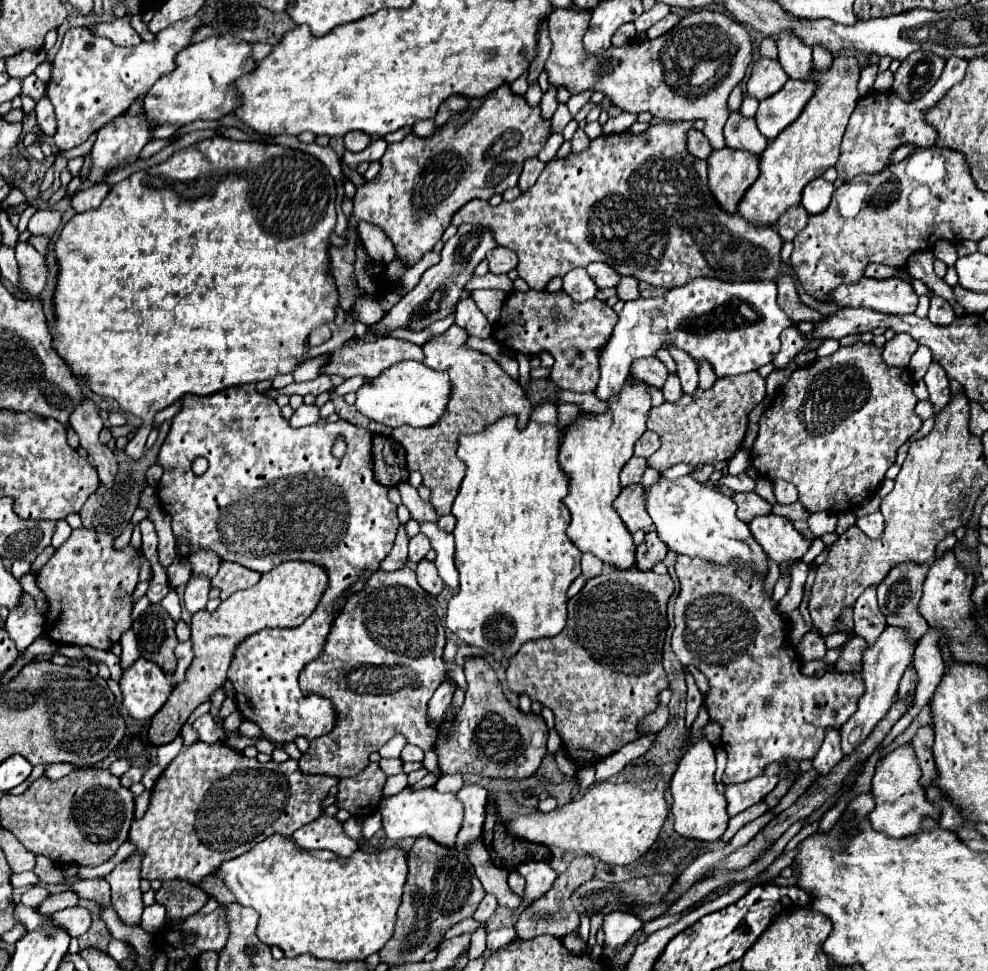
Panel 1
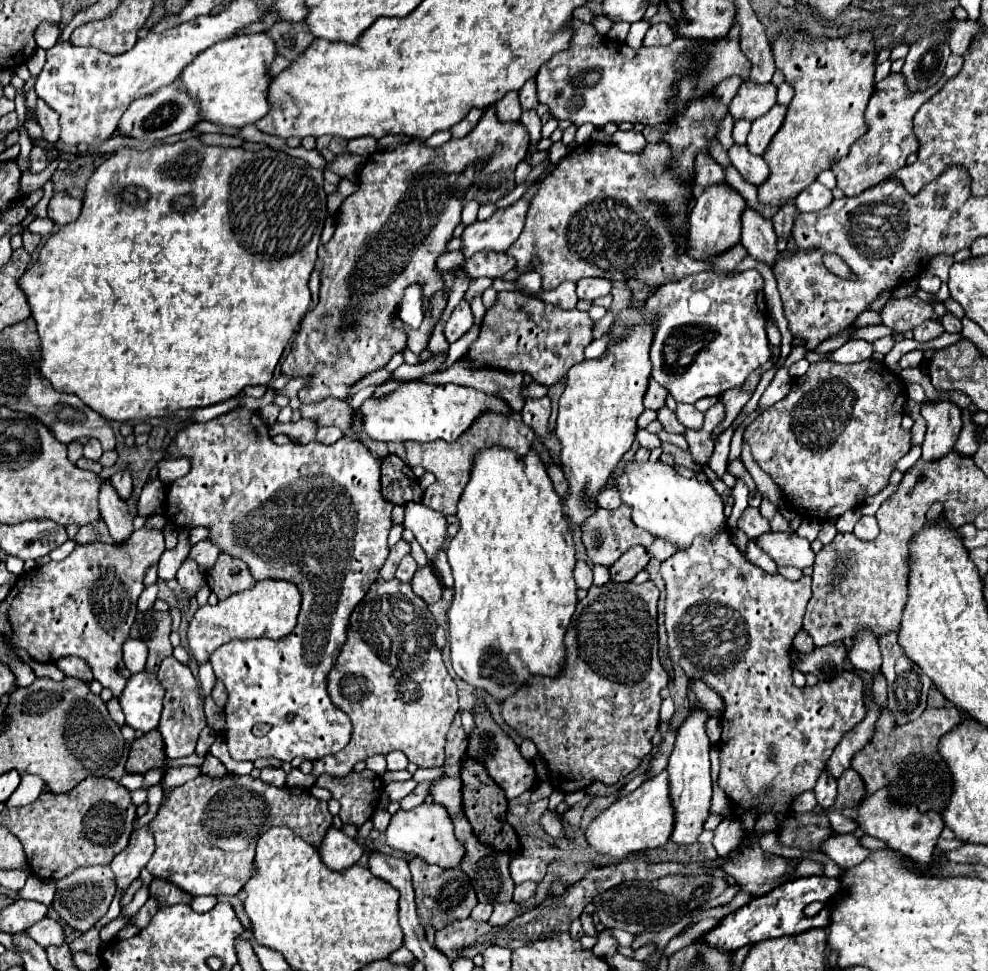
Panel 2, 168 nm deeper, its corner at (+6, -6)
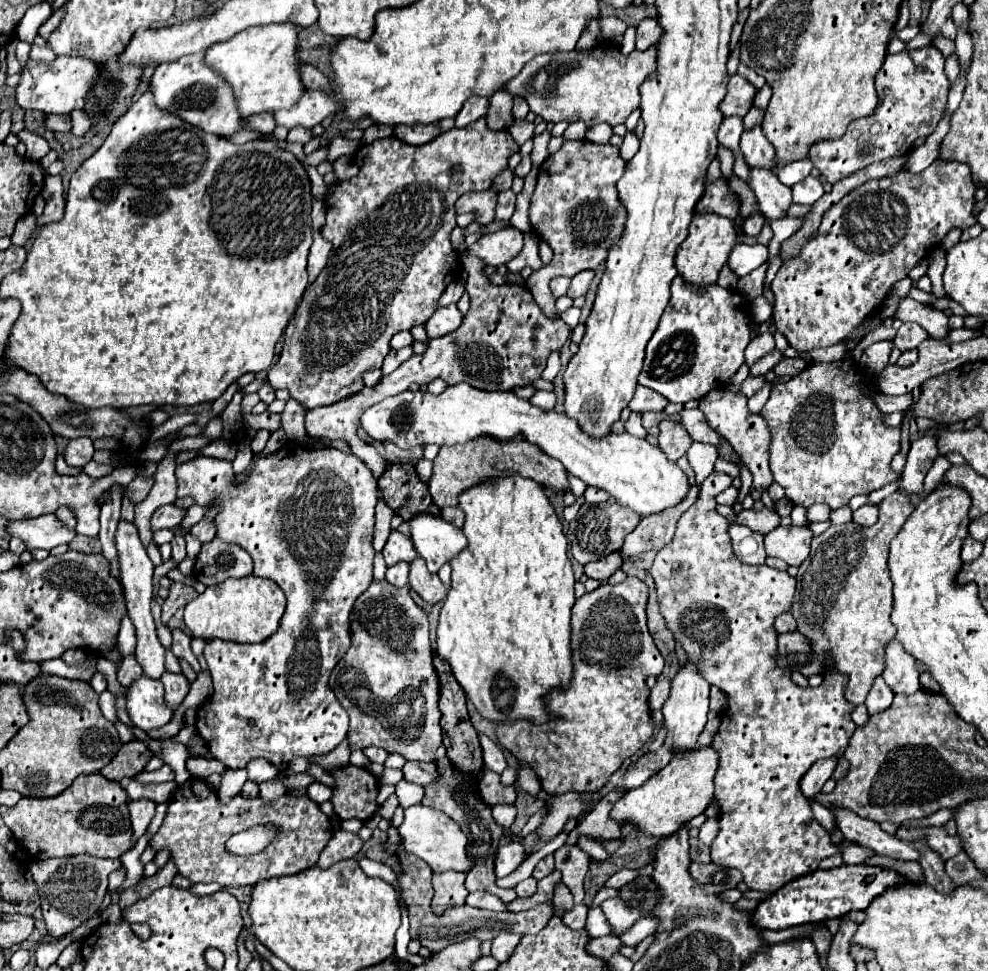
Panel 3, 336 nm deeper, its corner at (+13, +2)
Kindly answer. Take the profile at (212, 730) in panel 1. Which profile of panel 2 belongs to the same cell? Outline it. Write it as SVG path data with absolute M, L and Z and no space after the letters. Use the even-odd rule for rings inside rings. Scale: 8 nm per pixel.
M210 753L206 755L206 761L204 761L204 765L202 765L202 769L200 769L204 775L210 775L210 777L224 777L228 771L226 771L226 767L222 765L222 761L218 761L216 757L212 757Z

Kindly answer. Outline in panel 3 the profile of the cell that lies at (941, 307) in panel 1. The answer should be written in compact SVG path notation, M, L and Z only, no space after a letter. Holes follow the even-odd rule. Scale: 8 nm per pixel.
M903 323L899 327L893 343L895 343L895 347L899 351L907 351L907 349L915 349L925 339L929 339L929 333L921 325L917 325L917 323Z

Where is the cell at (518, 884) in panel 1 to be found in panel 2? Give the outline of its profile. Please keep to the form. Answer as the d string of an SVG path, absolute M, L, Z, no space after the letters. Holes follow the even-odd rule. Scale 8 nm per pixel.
M524 881L524 883L516 885L516 889L514 889L514 901L516 903L528 901L530 897L536 895L536 889L538 889L538 883L532 883L532 881Z

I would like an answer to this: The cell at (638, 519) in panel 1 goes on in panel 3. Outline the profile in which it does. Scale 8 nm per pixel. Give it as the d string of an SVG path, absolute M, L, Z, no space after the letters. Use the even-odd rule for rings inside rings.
M613 497L607 499L605 503L597 503L597 505L583 503L577 517L567 527L569 551L581 565L603 559L605 555L619 551L623 547L625 535L629 535L639 525L639 521L641 521L639 515L633 515L633 511L625 511L625 507L617 505L617 501Z

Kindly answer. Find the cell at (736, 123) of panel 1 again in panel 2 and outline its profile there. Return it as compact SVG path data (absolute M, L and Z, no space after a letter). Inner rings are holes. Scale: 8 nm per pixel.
M734 145L728 151L728 157L732 161L732 165L740 171L740 175L744 177L744 181L752 183L754 187L760 187L764 183L764 179L768 179L768 165L764 163L762 157L756 157L752 153L748 153L746 145Z

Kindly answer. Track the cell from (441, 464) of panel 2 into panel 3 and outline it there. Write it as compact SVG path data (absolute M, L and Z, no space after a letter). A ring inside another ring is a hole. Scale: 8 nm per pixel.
M479 435L477 439L471 439L469 443L459 443L459 445L451 445L451 447L443 445L433 461L433 475L427 483L427 487L429 487L433 503L439 509L443 509L443 507L457 505L457 495L461 491L469 489L471 485L477 485L487 479L513 475L513 473L519 473L523 477L531 477L537 483L549 485L557 491L569 489L569 483L565 477L565 467L557 459L543 453L537 445L527 443L521 437L515 437L507 443L501 443L489 435Z

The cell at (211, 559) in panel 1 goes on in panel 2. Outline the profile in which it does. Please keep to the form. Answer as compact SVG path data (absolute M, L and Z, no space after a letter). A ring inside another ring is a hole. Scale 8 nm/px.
M204 539L204 541L200 541L200 543L196 543L196 545L192 547L190 557L192 557L198 565L204 565L204 567L208 569L208 567L214 565L218 553L220 553L220 549L218 549L210 539Z

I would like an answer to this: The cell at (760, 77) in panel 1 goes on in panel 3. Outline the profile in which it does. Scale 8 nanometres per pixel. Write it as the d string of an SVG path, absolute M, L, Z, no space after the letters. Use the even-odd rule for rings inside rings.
M731 75L729 79L729 85L727 85L727 95L725 99L721 101L719 109L725 117L731 117L731 115L739 115L739 117L745 117L747 111L753 107L753 99L757 95L757 89L747 81L743 79L741 75Z

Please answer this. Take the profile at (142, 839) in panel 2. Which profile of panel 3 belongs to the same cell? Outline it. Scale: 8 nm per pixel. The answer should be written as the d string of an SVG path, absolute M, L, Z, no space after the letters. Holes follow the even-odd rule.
M147 799L139 801L129 801L129 811L131 811L131 827L133 827L133 839L137 841L149 827L153 815L155 815L155 803Z

